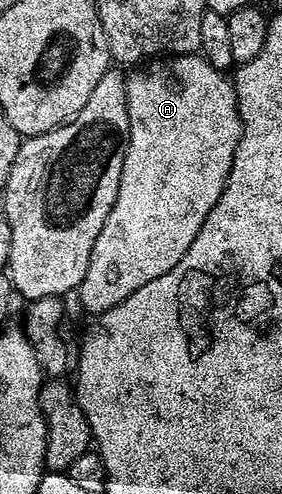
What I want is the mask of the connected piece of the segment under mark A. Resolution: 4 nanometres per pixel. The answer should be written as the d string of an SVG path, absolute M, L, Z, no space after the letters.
M199 53L160 56L127 75L126 104L130 116L130 140L126 160L122 160L122 176L118 196L94 248L86 276L78 287L85 315L95 316L122 304L142 284L166 276L194 244L198 228L210 216L210 208L218 204L222 188L234 164L234 152L240 139L240 113L236 103L236 87L223 73L215 70Z

